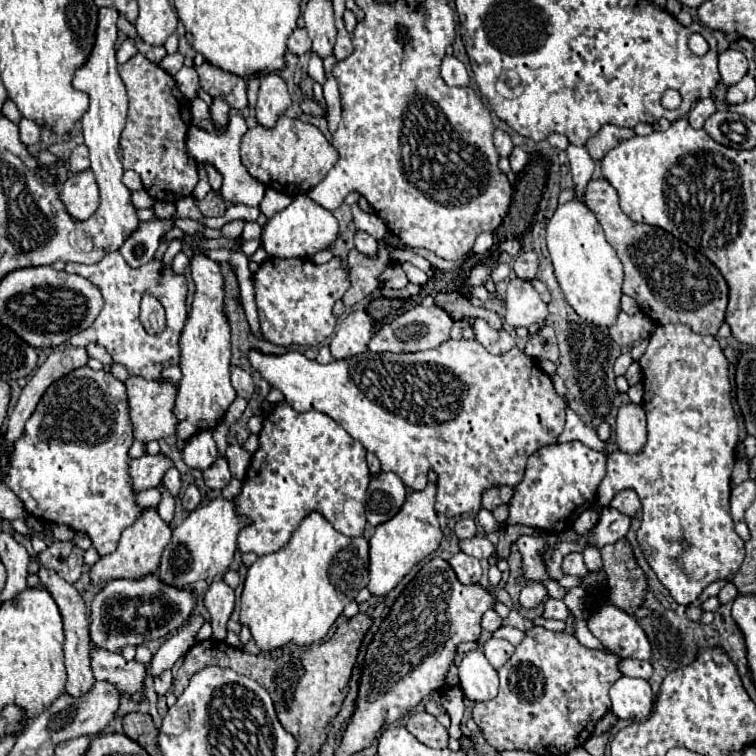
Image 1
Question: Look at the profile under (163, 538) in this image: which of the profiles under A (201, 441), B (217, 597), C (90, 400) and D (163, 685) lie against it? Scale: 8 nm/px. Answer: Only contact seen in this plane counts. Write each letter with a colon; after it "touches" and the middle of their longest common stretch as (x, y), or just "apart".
A: apart
B: apart
C: touches (121, 534)
D: apart

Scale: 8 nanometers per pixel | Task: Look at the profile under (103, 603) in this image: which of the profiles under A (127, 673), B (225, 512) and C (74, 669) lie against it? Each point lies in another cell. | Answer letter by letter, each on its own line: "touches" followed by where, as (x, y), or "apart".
A: touches (104, 647)
B: touches (167, 584)
C: touches (88, 626)

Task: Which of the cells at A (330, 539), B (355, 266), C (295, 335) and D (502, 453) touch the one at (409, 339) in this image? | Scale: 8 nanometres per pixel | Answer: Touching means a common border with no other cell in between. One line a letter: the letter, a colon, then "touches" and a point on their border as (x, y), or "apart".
A: apart
B: apart
C: apart
D: touches (410, 351)

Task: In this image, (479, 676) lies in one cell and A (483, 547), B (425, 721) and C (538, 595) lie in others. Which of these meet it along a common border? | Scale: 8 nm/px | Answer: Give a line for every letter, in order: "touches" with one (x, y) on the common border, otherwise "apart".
A: apart
B: apart
C: apart

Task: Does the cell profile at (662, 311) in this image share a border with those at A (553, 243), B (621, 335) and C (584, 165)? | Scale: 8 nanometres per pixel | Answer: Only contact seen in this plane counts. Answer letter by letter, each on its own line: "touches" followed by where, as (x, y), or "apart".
A: touches (608, 242)
B: touches (649, 317)
C: touches (585, 189)

